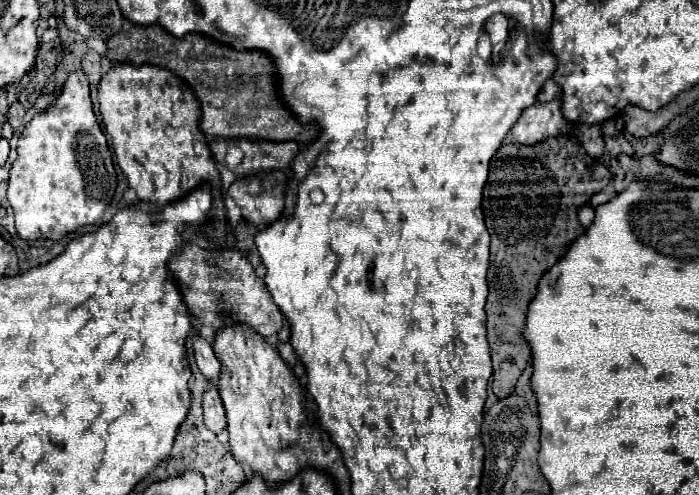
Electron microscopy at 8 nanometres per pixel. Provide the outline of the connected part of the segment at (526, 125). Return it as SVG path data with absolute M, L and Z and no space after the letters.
M552 100L528 106L512 126L512 134L520 144L536 144L550 136L568 134L570 128L570 122L562 116L562 102Z

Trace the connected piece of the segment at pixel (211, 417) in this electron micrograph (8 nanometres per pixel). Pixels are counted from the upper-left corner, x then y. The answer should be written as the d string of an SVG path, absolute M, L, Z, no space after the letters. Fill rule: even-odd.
M210 388L204 392L202 408L204 408L204 424L208 426L208 430L212 430L214 434L220 434L226 428L226 414L216 388Z

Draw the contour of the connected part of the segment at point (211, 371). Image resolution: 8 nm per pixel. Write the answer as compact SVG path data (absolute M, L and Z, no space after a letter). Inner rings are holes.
M202 336L194 338L194 356L196 356L196 364L198 364L200 372L210 382L216 382L220 378L220 362L216 360L212 346Z

